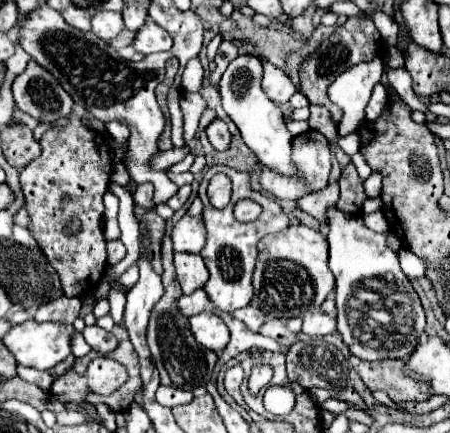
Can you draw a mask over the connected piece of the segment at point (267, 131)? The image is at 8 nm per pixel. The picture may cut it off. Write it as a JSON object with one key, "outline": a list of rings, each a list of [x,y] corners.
{"outline":[[[252,53],[238,55],[228,65],[228,69],[220,81],[220,95],[222,95],[224,111],[236,123],[236,127],[242,133],[244,143],[258,157],[258,163],[262,167],[268,167],[280,175],[286,175],[286,177],[300,179],[300,171],[292,161],[292,135],[286,129],[284,113],[276,103],[272,103],[266,97],[266,93],[260,87],[260,81],[262,81],[262,59]]]}

